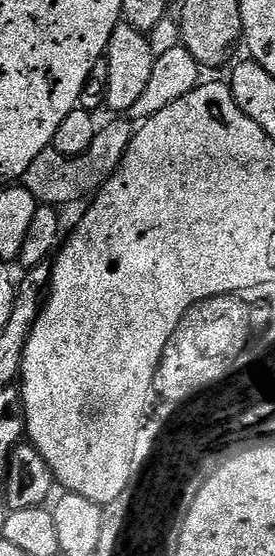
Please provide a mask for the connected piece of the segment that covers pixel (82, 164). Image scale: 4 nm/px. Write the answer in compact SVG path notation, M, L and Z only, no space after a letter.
M111 119L107 126L100 128L95 134L93 143L89 151L85 151L76 157L66 157L49 148L33 163L29 163L29 171L21 178L21 184L24 189L30 191L35 200L40 205L53 205L64 207L71 205L74 201L86 202L94 198L95 194L102 190L103 185L119 170L123 163L123 157L127 154L129 143L135 137L136 126L127 119Z

